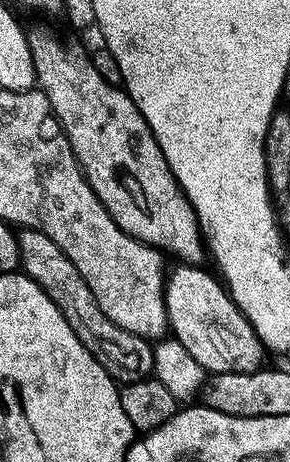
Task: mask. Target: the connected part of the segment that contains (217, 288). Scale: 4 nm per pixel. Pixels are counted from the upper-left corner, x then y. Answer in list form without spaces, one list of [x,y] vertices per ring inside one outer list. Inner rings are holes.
[[[199,266],[176,267],[174,276],[171,279],[169,276],[164,287],[166,317],[173,338],[184,345],[184,349],[188,349],[188,353],[192,353],[192,357],[196,357],[199,365],[211,376],[247,375],[263,370],[265,363],[262,362],[268,358],[268,352],[225,286]]]

